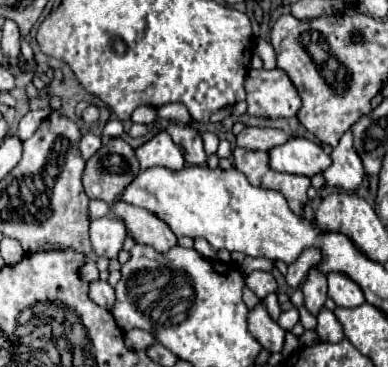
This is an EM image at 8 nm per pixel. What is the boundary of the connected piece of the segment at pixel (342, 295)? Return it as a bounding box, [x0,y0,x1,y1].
[328,273,364,307]

